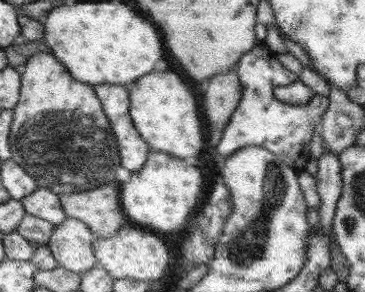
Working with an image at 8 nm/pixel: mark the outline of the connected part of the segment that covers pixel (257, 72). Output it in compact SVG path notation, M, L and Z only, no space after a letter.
M262 42L243 54L237 62L235 68L242 87L242 96L224 128L216 150L219 158L224 160L240 148L261 146L275 154L287 166L301 172L310 160L311 137L319 120L309 120L307 106L284 104L275 98L277 86L283 88L298 79L297 74L289 72L280 64L277 55Z

